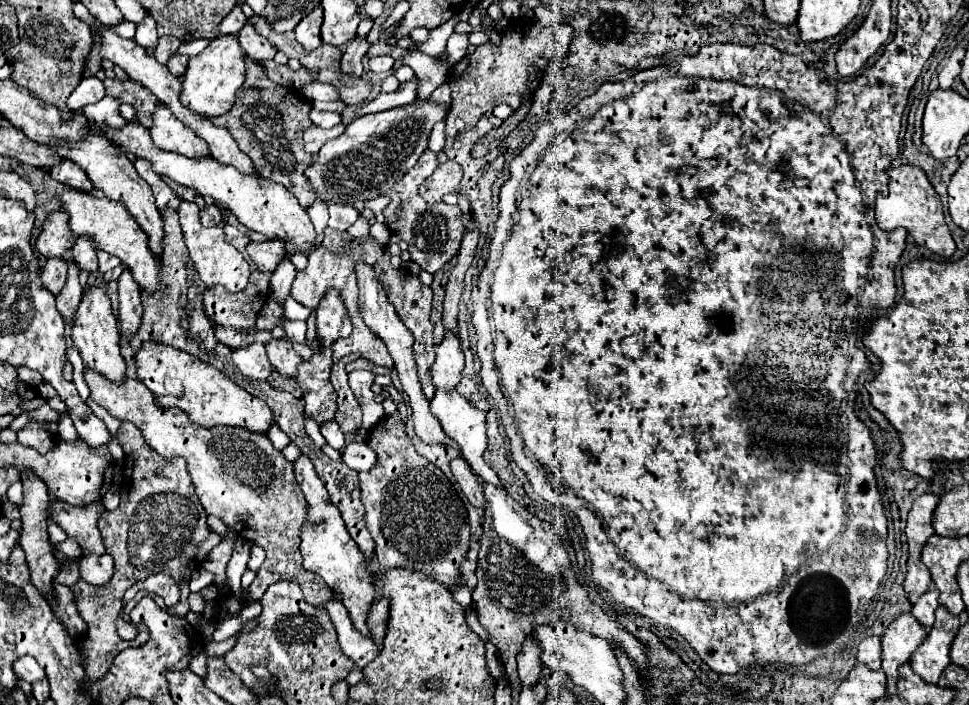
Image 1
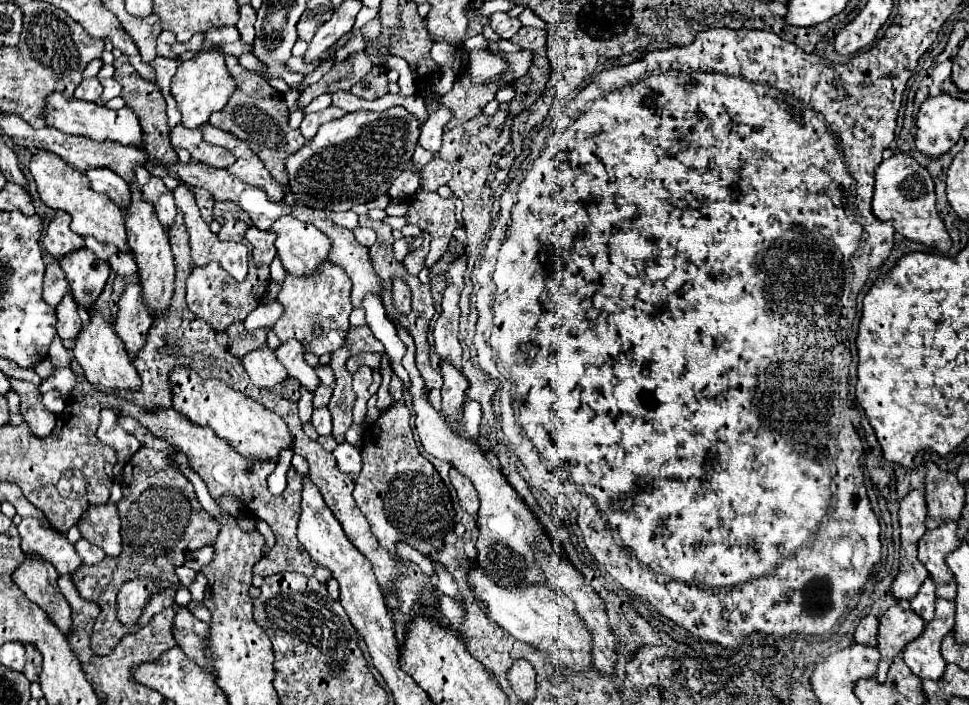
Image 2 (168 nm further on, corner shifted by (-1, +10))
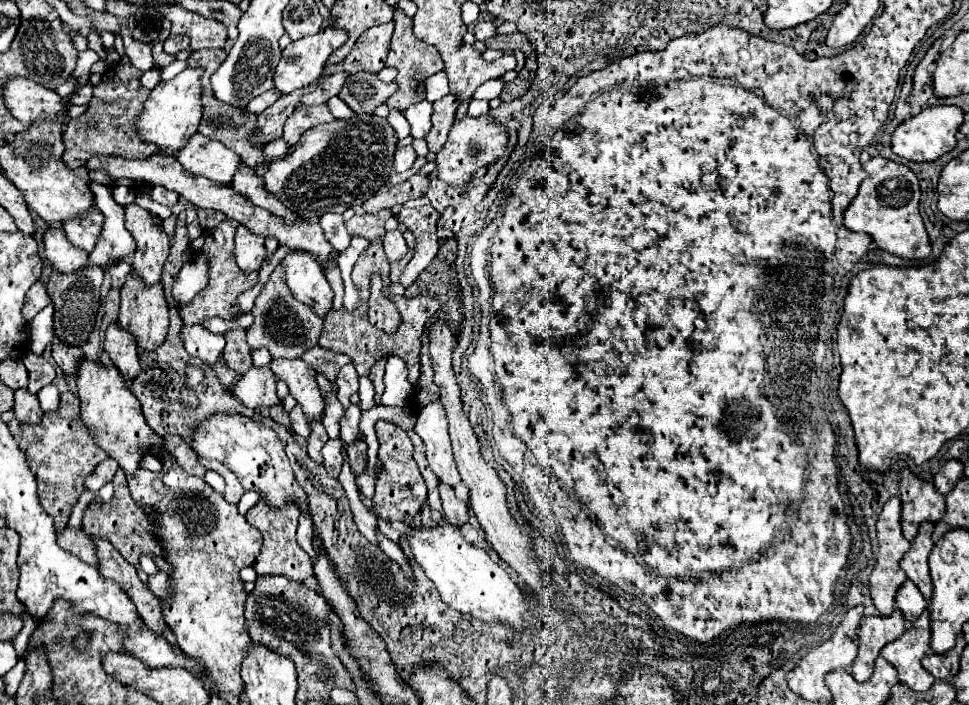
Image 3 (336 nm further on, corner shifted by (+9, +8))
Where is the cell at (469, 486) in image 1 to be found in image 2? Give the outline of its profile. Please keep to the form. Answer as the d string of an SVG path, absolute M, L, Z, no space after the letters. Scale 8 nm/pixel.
M456 468L450 470L450 482L452 482L452 486L454 486L456 492L458 492L458 498L460 498L462 508L464 508L466 512L470 512L470 514L476 514L480 502L478 502L478 492L476 492L476 488L472 486L472 482L470 482L468 478L462 478L462 474L460 474Z

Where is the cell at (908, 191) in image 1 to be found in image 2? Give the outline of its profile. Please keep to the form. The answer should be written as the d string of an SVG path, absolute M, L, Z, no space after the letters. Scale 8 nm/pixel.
M894 154L888 160L882 160L876 168L876 184L872 210L878 220L892 220L896 232L902 236L922 242L940 252L948 252L952 248L952 238L946 232L944 220L936 212L936 192L934 182L924 166L920 166L910 154Z

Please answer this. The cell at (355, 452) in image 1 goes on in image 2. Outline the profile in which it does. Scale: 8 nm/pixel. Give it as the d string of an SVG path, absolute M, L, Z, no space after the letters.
M342 442L342 444L336 446L336 450L332 454L334 454L338 466L346 474L352 474L352 476L360 474L360 470L362 470L362 456L360 456L360 448L358 446Z

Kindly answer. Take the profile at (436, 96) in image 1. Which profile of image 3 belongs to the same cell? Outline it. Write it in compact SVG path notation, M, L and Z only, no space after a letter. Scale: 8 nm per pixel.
M396 150L394 152L394 172L406 172L416 160L416 152L414 150Z

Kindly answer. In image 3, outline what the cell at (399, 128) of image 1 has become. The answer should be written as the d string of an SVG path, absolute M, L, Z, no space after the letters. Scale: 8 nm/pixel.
M354 114L348 120L332 120L306 130L284 158L274 160L266 168L262 180L264 188L302 220L310 216L320 218L326 212L342 214L346 208L360 206L368 196L374 196L386 182L392 172L394 152L396 136L388 120L376 114Z

